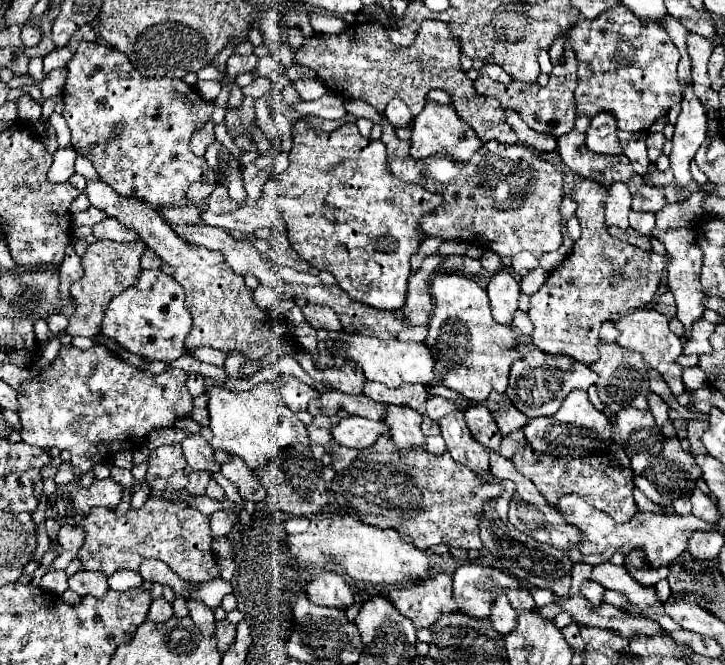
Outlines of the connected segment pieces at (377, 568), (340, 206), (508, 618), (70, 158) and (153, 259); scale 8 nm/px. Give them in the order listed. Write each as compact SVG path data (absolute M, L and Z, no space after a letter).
M311 515L309 529L301 535L289 535L285 541L299 561L305 561L307 565L323 565L325 561L333 561L341 569L345 569L345 573L351 575L355 581L407 585L421 583L431 573L427 551L415 547L409 539L403 539L395 529L371 527L363 521L353 519L351 515Z
M303 121L295 125L289 169L283 175L289 177L291 195L299 197L299 205L291 205L291 209L295 209L283 213L293 249L319 271L331 273L337 279L337 285L355 301L389 311L403 307L411 273L409 259L423 241L423 231L419 229L421 217L437 211L443 205L443 197L397 179L387 165L383 143L363 139L355 123L345 123L331 133L317 131Z
M499 595L493 603L491 603L491 615L489 621L493 625L493 629L497 633L507 633L511 631L511 627L515 627L515 615L517 611L511 607L511 603L507 601L505 595Z
M73 147L57 149L57 153L53 155L53 165L47 173L49 183L65 183L75 173L75 169L73 169L75 157L77 157L77 153L73 151Z
M147 251L143 255L143 269L161 269L161 267L163 267L163 259L155 251Z

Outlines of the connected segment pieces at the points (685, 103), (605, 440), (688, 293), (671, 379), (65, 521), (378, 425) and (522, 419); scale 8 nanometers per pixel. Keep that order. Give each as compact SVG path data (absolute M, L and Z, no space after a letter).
M693 83L685 85L681 107L681 115L675 123L673 151L669 155L671 171L679 187L689 185L693 181L689 165L707 137L707 113L693 91Z
M571 391L571 395L567 395L555 415L531 419L523 427L523 433L527 437L527 443L539 453L555 457L583 457L597 451L605 451L609 447L609 443L613 441L613 423L605 413L597 411L589 403L585 391Z
M687 225L687 227L677 227L677 229L667 229L663 235L657 237L665 249L667 249L667 255L669 255L669 265L667 265L667 279L669 279L669 291L675 295L675 301L677 301L677 319L685 325L685 337L687 337L687 331L691 327L691 323L699 317L703 317L703 289L701 289L701 283L699 283L699 273L701 273L701 267L703 267L703 253L697 245L697 231Z
M643 307L639 311L633 311L633 313L625 315L625 317L621 317L615 323L615 327L619 331L617 345L623 347L625 351L637 351L637 353L641 353L645 365L651 367L651 369L657 369L663 375L663 379L669 383L671 391L679 397L685 391L685 385L683 385L683 379L681 379L683 367L677 363L677 357L683 353L683 341L669 331L667 317L661 315L655 309Z
M95 479L91 487L81 487L77 483L65 483L65 485L59 485L55 489L55 493L49 495L45 517L55 519L61 525L75 525L89 515L91 507L99 507L99 505L101 507L117 507L119 501L121 501L121 485L113 479L103 479L103 481Z
M349 415L331 427L331 435L337 445L351 449L367 449L377 441L377 437L389 435L389 427L381 419L371 421L357 415Z
M493 391L489 395L489 399L485 401L485 407L493 413L493 419L499 427L501 435L509 435L509 433L521 429L529 421L521 411L517 411L513 407L513 403L509 401L509 397L505 393L495 393Z

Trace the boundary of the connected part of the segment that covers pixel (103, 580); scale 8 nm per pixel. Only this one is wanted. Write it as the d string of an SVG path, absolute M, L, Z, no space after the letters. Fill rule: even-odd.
M77 571L73 577L69 577L69 589L81 597L91 595L97 599L109 591L107 577L101 571Z

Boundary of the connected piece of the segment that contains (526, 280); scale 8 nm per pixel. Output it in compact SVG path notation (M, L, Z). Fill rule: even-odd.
M537 267L537 269L531 269L525 277L521 277L521 291L525 293L525 295L533 295L543 283L545 283L545 279L547 279L547 273L541 269L541 267Z

